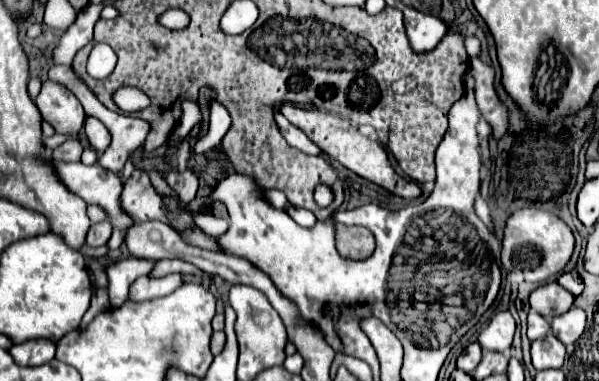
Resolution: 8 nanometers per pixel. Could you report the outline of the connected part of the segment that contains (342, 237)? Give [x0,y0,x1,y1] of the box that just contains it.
[336,225,374,259]

